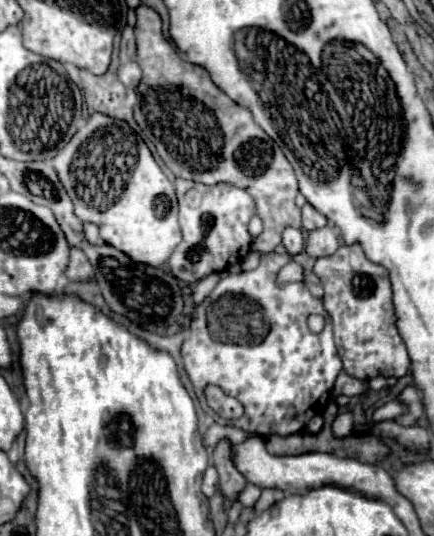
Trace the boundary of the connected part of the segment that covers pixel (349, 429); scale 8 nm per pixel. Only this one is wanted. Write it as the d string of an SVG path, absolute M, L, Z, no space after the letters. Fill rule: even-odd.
M339 413L331 423L335 437L347 437L353 433L353 413Z

